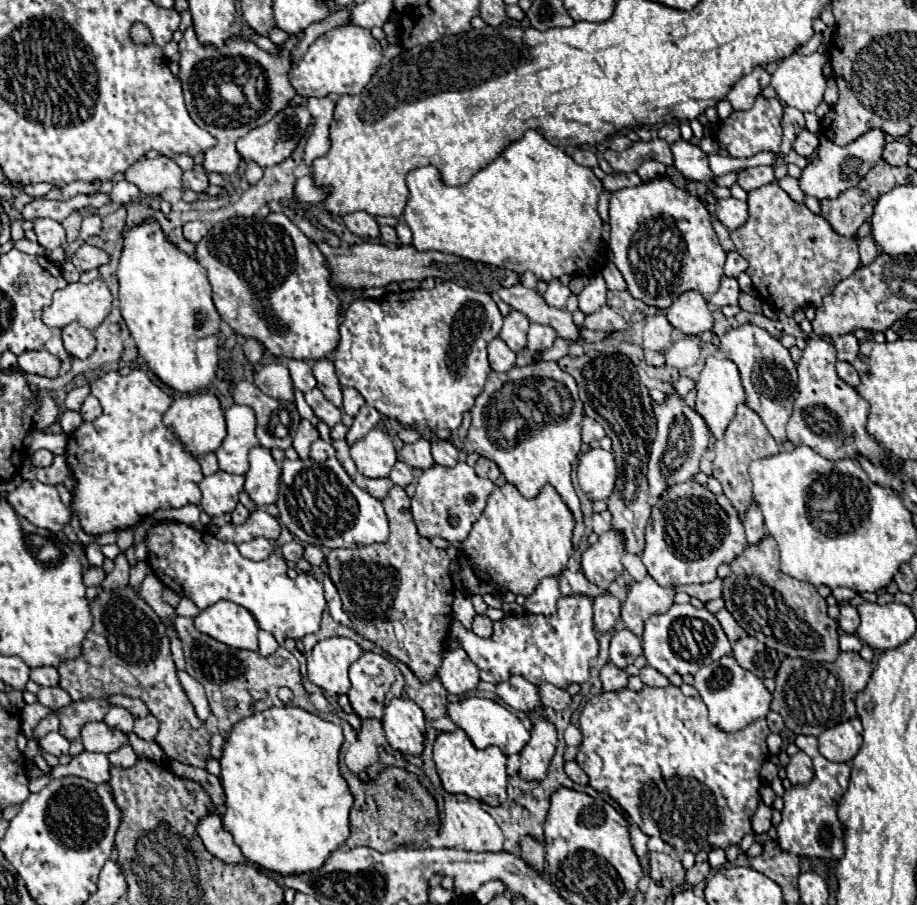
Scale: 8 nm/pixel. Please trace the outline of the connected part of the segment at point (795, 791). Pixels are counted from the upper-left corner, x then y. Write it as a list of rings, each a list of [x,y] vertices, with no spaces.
[[[798,736],[796,746],[812,758],[814,780],[806,786],[794,786],[790,794],[784,794],[782,822],[776,828],[776,844],[780,850],[824,860],[840,860],[844,850],[844,824],[838,818],[838,802],[850,780],[850,764],[828,762],[818,752],[818,740],[814,736]]]

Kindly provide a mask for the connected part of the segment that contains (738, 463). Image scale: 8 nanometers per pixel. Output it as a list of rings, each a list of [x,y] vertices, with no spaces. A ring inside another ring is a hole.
[[[740,404],[736,410],[736,416],[732,418],[730,426],[726,428],[726,434],[722,440],[716,440],[714,444],[714,472],[712,476],[722,484],[726,498],[732,502],[732,506],[738,510],[738,518],[744,520],[744,510],[748,508],[748,502],[752,502],[752,482],[748,476],[750,462],[758,458],[768,458],[780,452],[780,444],[768,434],[768,428],[762,424],[760,416],[750,410],[746,404]]]

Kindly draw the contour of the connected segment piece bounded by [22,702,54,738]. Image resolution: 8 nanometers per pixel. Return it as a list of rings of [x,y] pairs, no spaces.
[[[34,702],[34,704],[26,704],[24,710],[22,710],[22,734],[26,738],[32,738],[32,730],[38,726],[38,722],[42,718],[46,718],[50,712],[54,712],[52,708],[40,704],[40,702]]]

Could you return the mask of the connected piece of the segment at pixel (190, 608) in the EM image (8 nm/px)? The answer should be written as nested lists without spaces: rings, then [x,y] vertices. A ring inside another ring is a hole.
[[[182,598],[180,600],[180,604],[176,606],[176,614],[180,614],[180,616],[196,616],[200,610],[196,608],[196,604],[190,600],[190,598]]]

